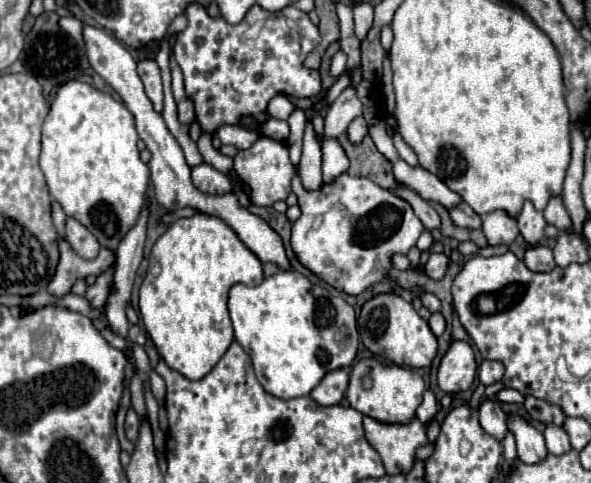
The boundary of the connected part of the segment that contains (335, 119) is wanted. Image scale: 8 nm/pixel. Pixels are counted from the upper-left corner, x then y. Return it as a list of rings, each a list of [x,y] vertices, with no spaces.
[[[348,86],[348,88],[334,100],[334,104],[328,108],[324,136],[338,138],[340,134],[346,132],[348,124],[350,124],[356,116],[362,116],[362,102],[360,102],[360,98],[356,96],[356,88],[354,88],[354,86]]]

